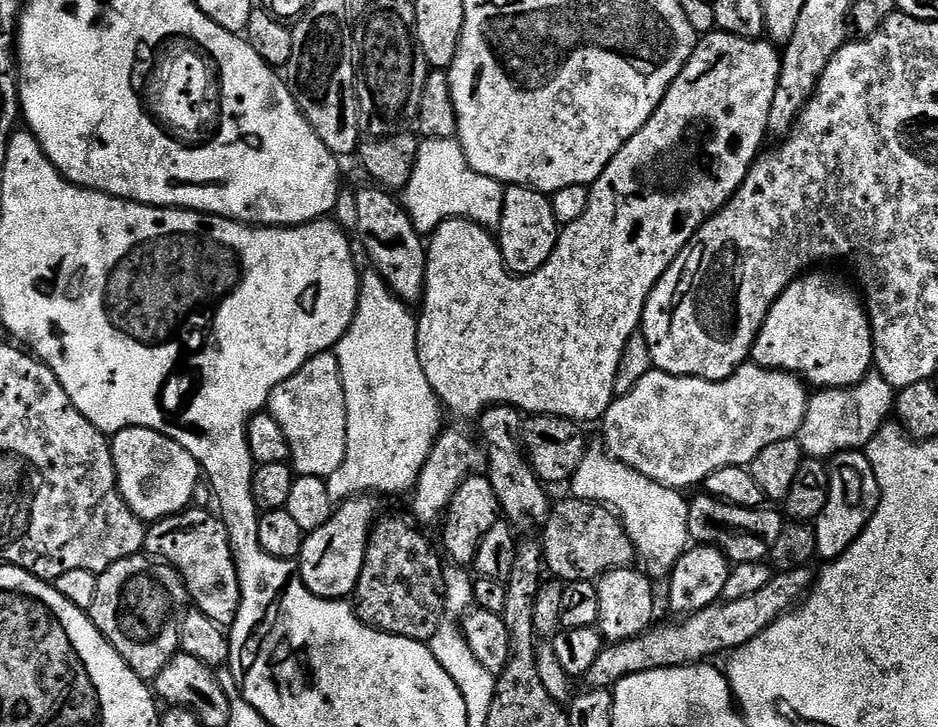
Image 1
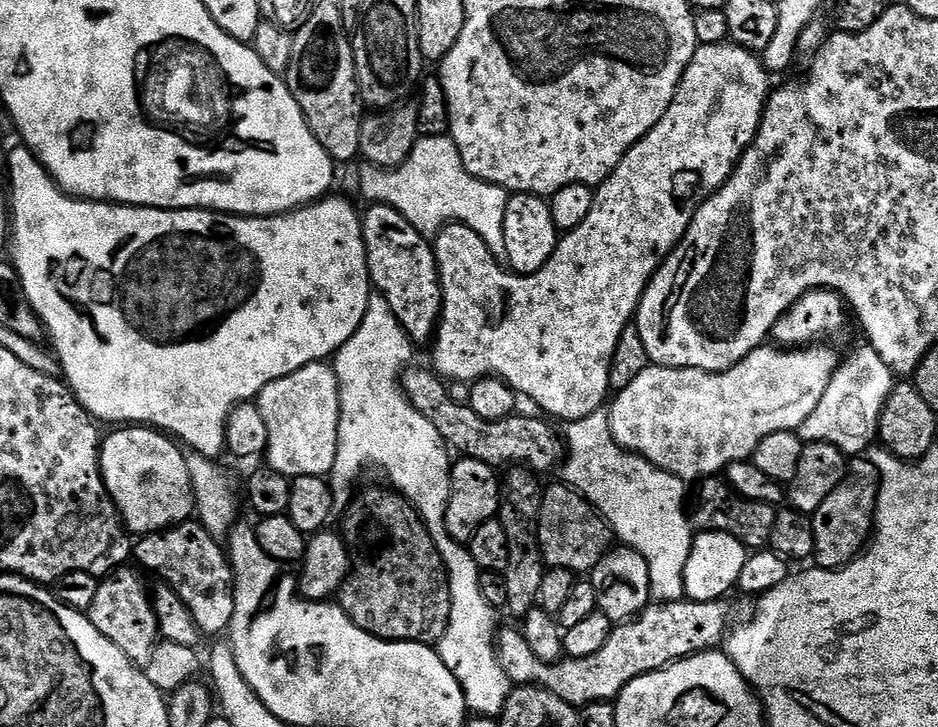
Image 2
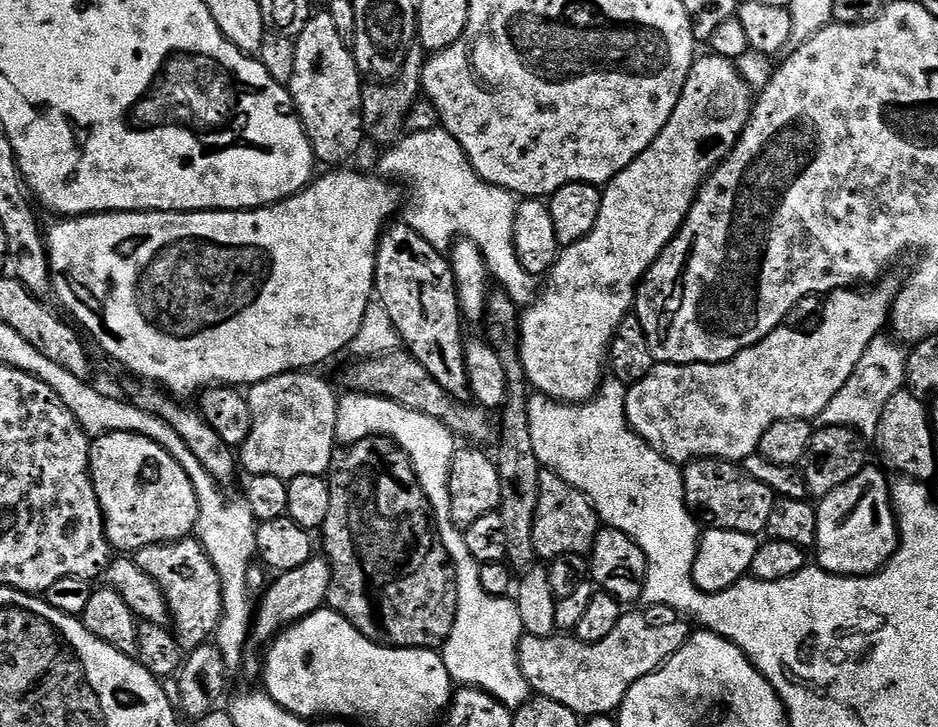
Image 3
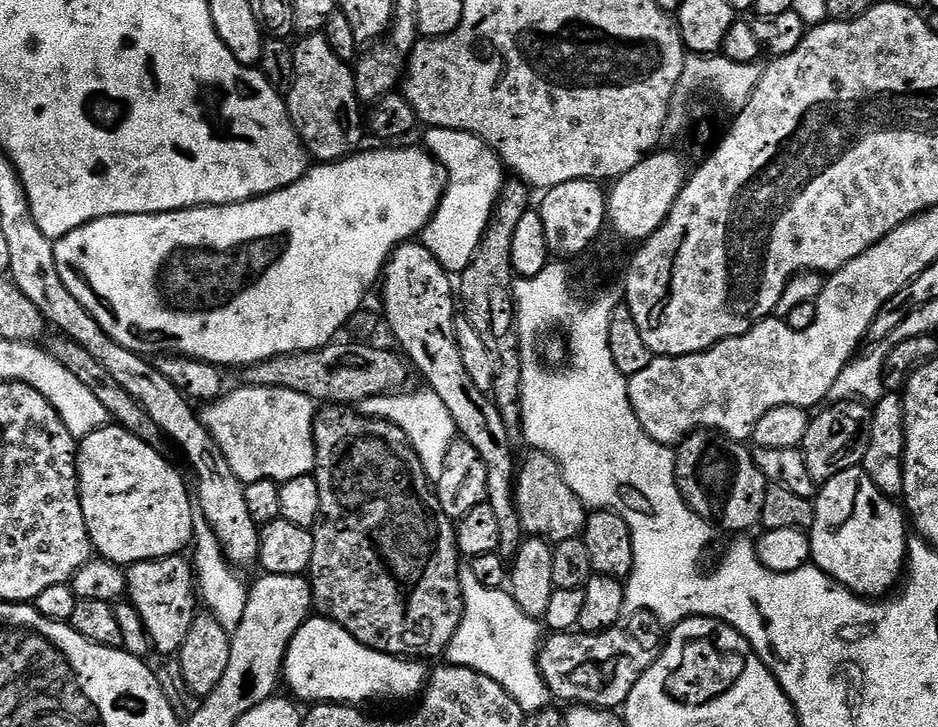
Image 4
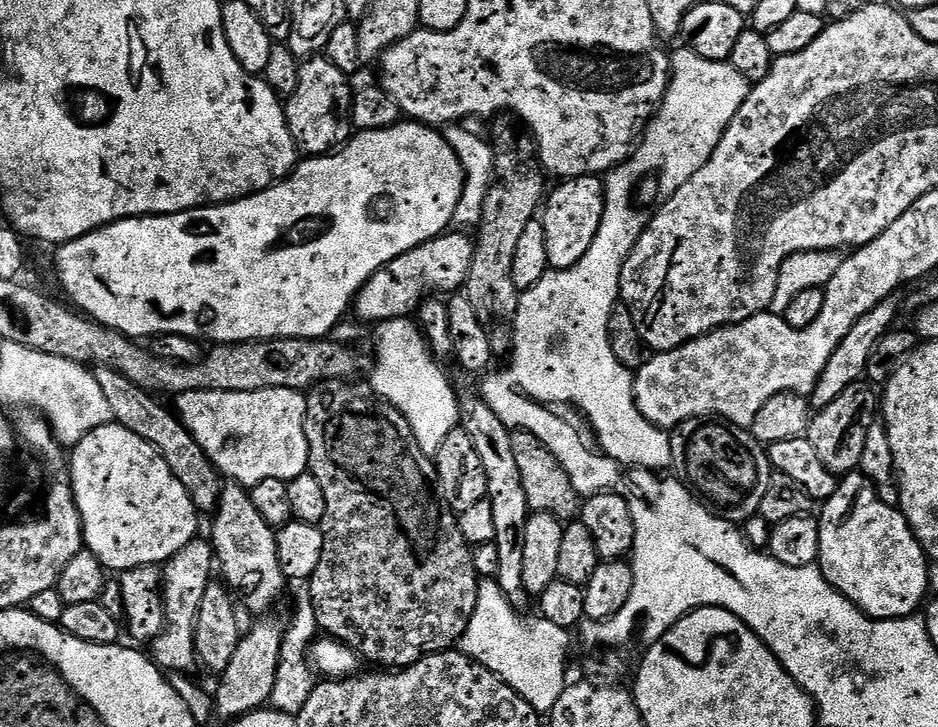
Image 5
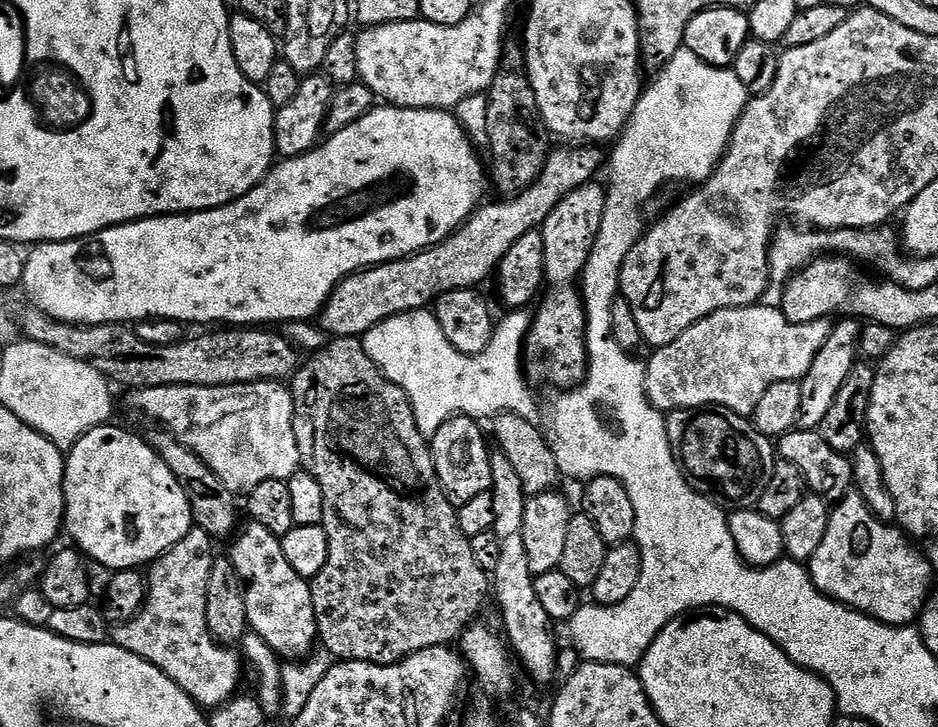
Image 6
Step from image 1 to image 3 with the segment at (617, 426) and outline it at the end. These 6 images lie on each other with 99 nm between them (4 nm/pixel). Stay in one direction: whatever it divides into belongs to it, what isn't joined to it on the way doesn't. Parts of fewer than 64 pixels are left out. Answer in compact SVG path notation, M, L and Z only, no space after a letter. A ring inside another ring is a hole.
M884 278L879 281L869 292L860 292L859 287L839 288L836 292L831 293L827 297L828 300L824 304L824 321L807 336L804 332L795 332L789 326L781 326L775 328L774 331L766 338L762 338L754 346L750 346L746 350L742 350L734 358L730 358L721 364L662 364L657 363L651 370L650 374L646 374L646 378L642 378L638 383L628 388L628 397L626 398L626 419L628 426L633 428L637 434L644 439L644 443L651 446L653 453L659 454L672 461L677 466L683 466L689 460L698 460L701 458L711 458L713 460L730 460L733 462L743 462L747 456L757 455L760 443L762 442L762 434L766 434L766 430L770 430L770 426L774 426L774 422L782 422L786 418L798 418L799 420L815 421L817 416L822 414L827 404L840 390L846 385L847 379L855 371L859 360L866 352L867 347L874 342L876 336L881 335L885 331L886 325L890 320L890 309L892 301L895 300L898 291L898 284L894 281Z

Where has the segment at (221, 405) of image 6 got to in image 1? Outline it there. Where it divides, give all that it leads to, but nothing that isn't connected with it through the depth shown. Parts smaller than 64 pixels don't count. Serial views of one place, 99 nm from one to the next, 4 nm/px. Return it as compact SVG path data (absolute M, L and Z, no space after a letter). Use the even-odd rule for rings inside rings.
M335 351L323 352L307 360L295 374L283 380L272 391L266 408L278 422L278 426L282 426L282 434L286 434L290 464L299 475L327 478L341 466L343 456L346 454L347 404L344 401L343 382Z

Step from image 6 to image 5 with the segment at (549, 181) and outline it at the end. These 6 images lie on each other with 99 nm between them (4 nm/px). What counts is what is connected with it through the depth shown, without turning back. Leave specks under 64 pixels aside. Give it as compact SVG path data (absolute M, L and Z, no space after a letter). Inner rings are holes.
M449 230L442 236L427 240L422 246L394 258L386 268L379 268L376 273L360 288L354 301L354 316L365 320L371 326L379 326L387 320L403 320L411 317L419 309L422 301L429 294L456 294L463 289L472 269L476 245L467 236L467 231Z

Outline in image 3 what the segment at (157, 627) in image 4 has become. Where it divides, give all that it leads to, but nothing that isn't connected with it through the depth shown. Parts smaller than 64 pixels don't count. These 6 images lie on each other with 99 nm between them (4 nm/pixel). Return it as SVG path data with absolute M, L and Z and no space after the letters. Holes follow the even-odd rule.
M195 538L171 540L168 544L151 544L134 554L138 570L142 570L160 587L166 600L170 628L185 653L200 644L209 643L220 626L222 588L218 572L206 550Z

